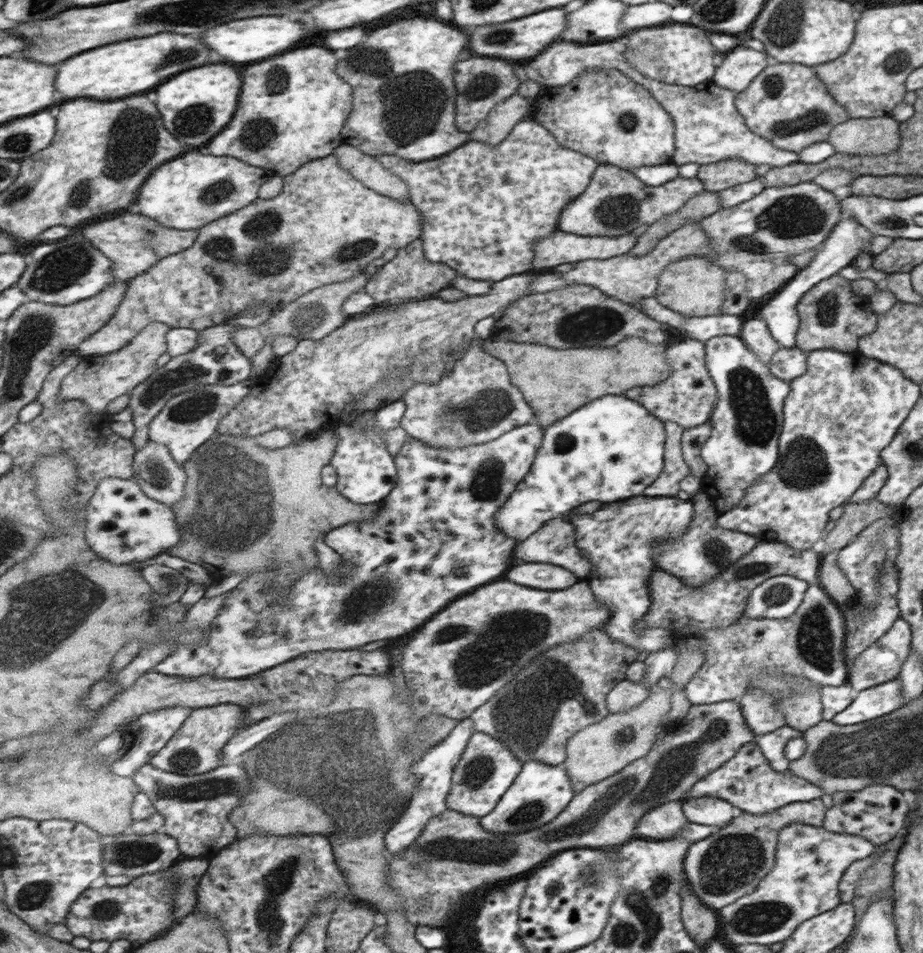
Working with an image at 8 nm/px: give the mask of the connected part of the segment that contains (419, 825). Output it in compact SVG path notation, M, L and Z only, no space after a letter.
M469 718L462 719L447 739L438 743L430 751L424 752L420 760L416 760L414 769L415 772L419 772L419 787L416 787L415 795L412 795L407 811L403 812L403 815L396 820L396 824L392 824L391 830L387 832L386 845L390 852L399 855L405 851L420 836L431 818L448 810L446 796L450 790L452 773L466 745L471 741L472 734L475 734L473 722Z

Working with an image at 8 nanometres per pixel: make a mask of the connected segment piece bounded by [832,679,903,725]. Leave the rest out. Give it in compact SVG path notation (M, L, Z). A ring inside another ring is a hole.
M898 679L861 690L842 712L834 715L832 722L837 725L853 725L890 714L902 706L902 693Z

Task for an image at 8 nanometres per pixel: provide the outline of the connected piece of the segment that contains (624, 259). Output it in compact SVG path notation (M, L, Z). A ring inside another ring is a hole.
M689 220L680 228L660 239L647 255L633 256L628 252L612 259L583 260L573 263L574 268L572 270L568 270L566 273L560 272L559 277L568 282L593 286L607 293L609 297L623 301L626 304L638 306L641 300L653 296L658 290L658 278L669 264L678 262L678 260L688 255L706 256L709 253L706 252L706 248L700 248L700 246L706 246L706 238L700 232L700 226Z

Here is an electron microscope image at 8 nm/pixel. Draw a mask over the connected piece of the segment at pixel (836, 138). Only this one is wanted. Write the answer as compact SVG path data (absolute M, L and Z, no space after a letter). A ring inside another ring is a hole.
M892 116L850 118L831 132L827 141L836 153L849 155L886 155L898 151L899 122Z

